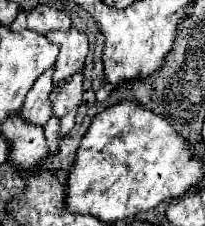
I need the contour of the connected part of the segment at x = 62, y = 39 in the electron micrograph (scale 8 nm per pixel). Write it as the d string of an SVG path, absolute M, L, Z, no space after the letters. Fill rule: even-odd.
M74 27L68 31L52 31L46 37L60 45L60 55L54 65L54 85L58 85L84 67L88 55L88 37Z

